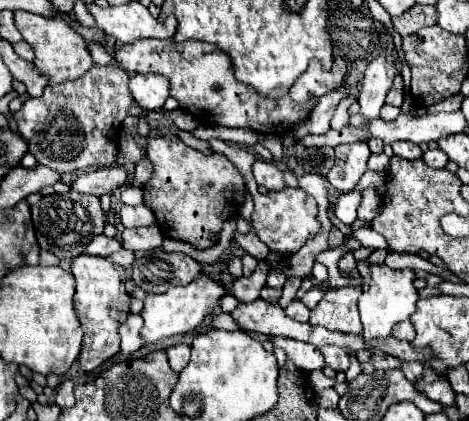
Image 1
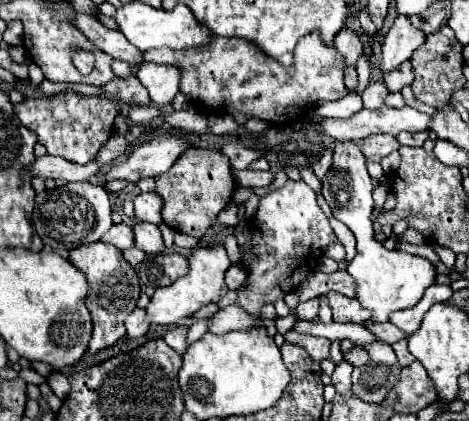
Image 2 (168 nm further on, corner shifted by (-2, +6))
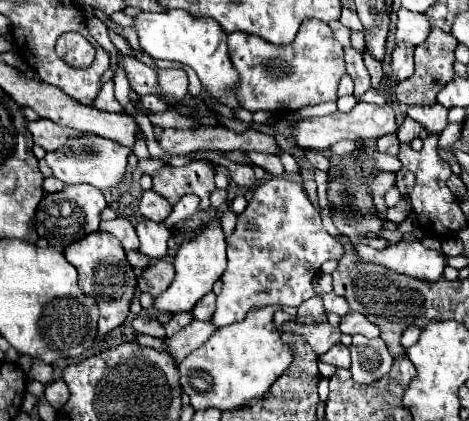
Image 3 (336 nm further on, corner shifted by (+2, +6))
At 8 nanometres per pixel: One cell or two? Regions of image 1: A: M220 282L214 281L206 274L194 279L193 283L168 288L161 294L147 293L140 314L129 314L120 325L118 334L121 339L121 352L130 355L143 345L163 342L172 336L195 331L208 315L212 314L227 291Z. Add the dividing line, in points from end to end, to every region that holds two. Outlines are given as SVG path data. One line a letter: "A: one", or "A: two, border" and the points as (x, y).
A: two, border (139, 314), (142, 319), (140, 335), (144, 344)

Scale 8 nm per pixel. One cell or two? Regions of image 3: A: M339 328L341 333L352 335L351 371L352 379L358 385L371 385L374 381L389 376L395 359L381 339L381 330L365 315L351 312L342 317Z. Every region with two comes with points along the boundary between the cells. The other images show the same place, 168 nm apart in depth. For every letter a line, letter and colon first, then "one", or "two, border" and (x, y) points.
A: two, border (353, 336), (359, 333), (369, 337), (380, 337)

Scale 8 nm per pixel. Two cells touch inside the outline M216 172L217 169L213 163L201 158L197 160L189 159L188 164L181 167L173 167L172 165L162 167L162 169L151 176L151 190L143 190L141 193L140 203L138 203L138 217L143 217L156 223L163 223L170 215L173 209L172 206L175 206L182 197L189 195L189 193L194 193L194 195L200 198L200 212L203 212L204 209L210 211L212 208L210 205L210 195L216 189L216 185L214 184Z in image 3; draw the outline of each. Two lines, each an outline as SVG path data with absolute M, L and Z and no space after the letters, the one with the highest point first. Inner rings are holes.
M204 159L191 160L187 165L173 167L166 165L154 173L151 191L158 193L175 206L180 199L189 193L194 193L200 198L199 211L212 208L210 195L215 191L214 178L217 169L213 163Z
M143 190L141 194L140 203L138 203L138 217L163 223L173 209L169 201L151 190Z

